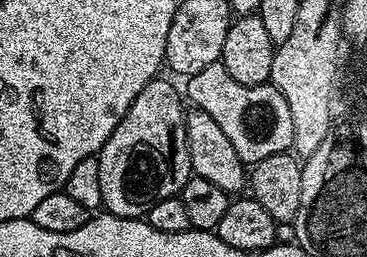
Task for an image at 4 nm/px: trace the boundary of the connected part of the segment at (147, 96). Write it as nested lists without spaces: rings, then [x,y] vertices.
[[[156,78],[133,98],[133,106],[125,110],[125,118],[117,122],[117,130],[109,134],[105,146],[97,159],[101,166],[101,198],[102,207],[113,216],[146,217],[147,212],[161,198],[178,196],[185,182],[193,175],[189,158],[189,142],[187,141],[187,118],[185,115],[184,97],[164,78]]]

